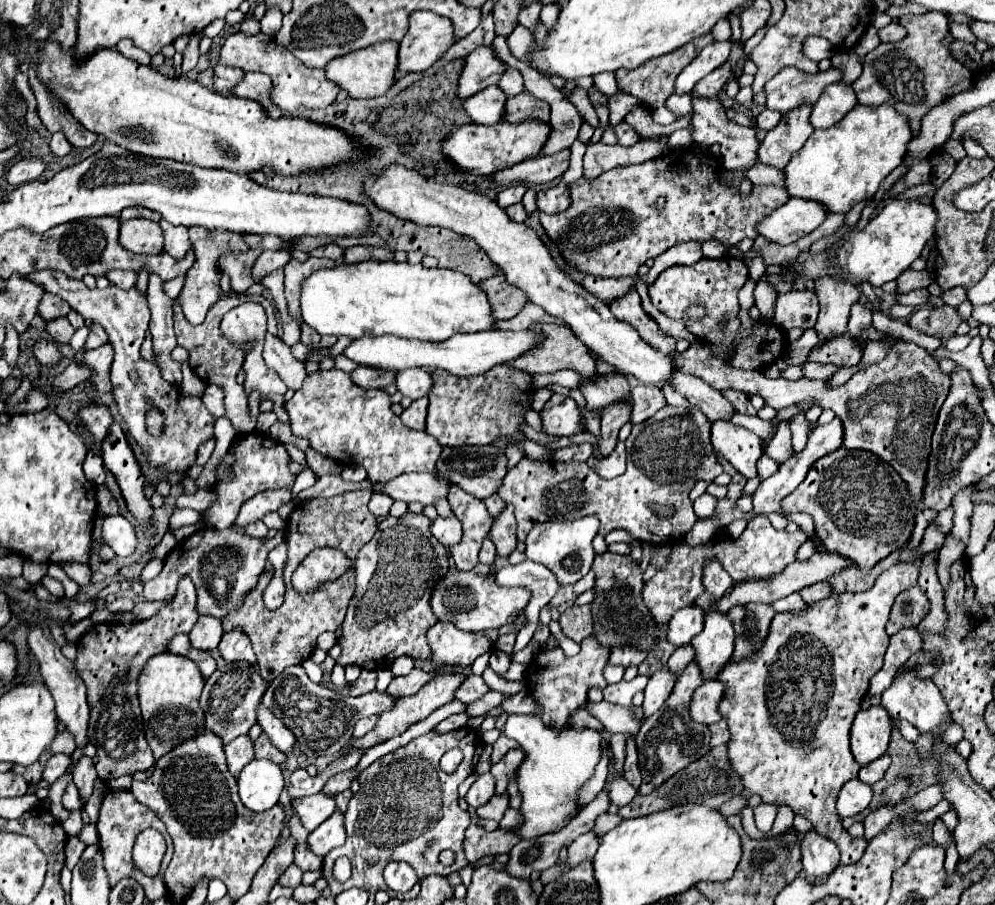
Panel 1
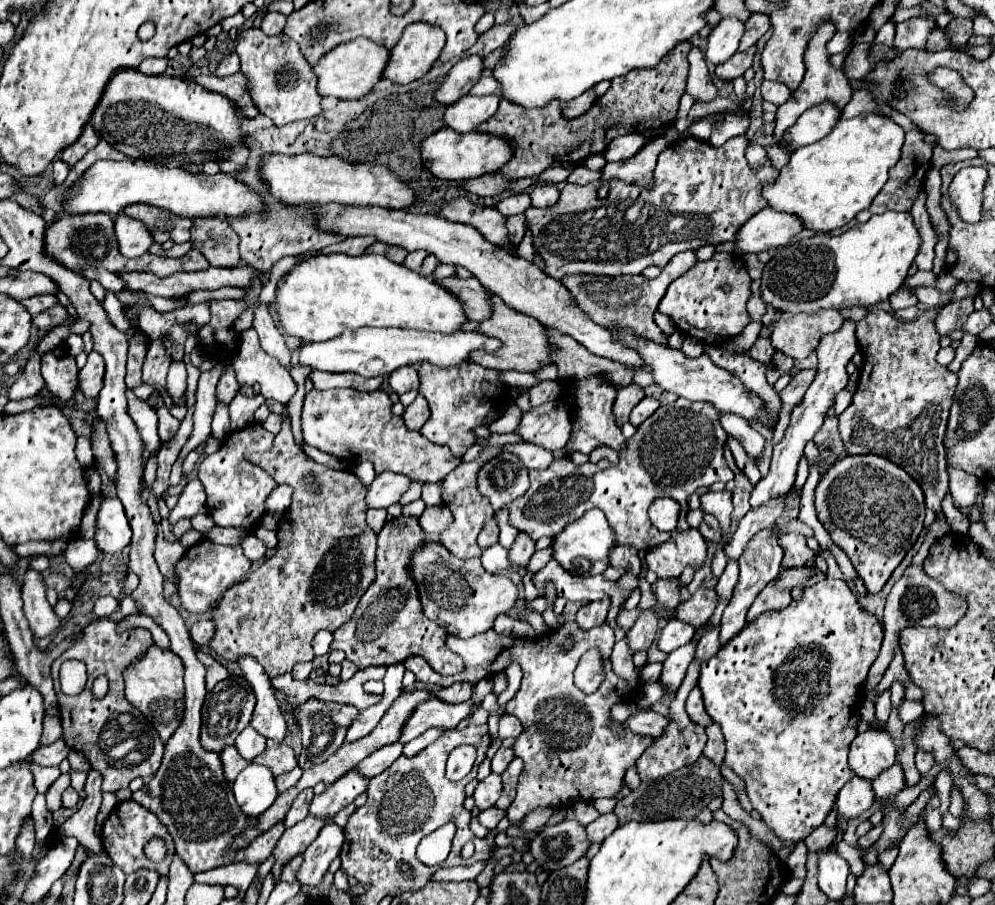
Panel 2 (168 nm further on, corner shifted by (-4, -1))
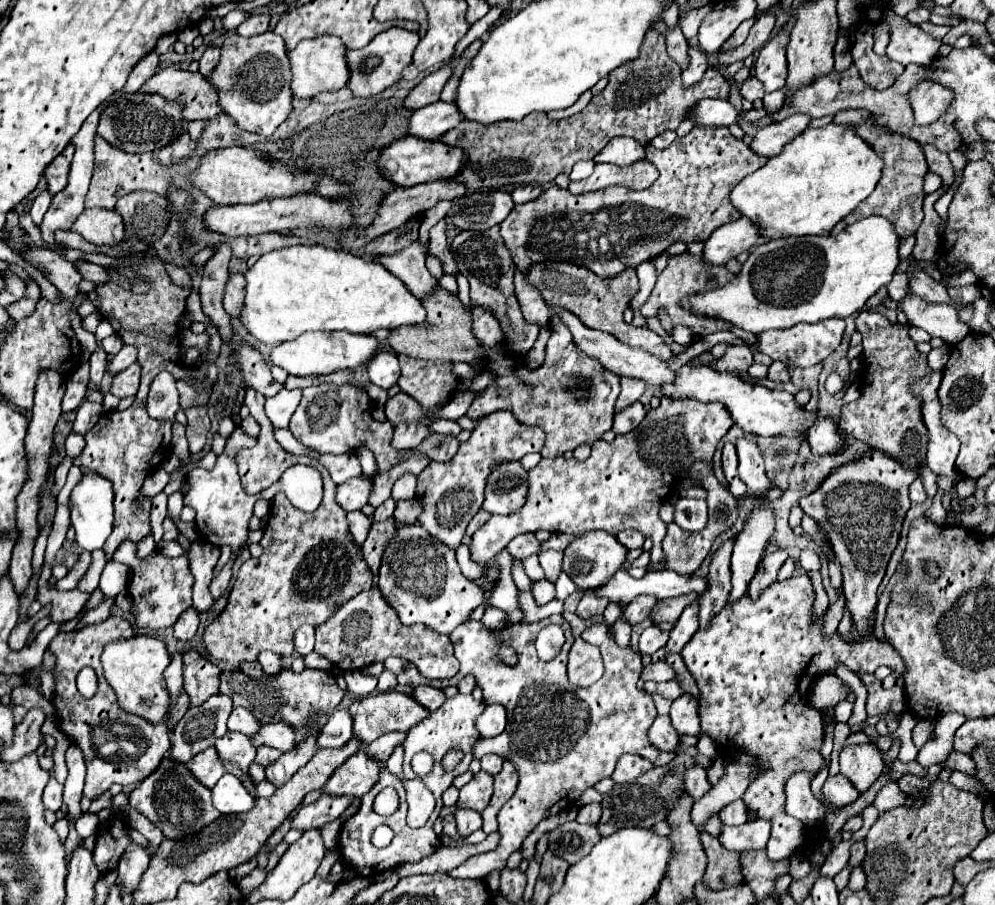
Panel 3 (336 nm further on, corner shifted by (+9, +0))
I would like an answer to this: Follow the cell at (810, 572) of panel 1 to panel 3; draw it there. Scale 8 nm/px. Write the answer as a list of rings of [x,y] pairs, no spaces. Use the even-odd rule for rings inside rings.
[[[683,594],[677,598],[667,598],[667,600],[659,600],[651,612],[651,618],[655,624],[661,622],[671,622],[675,624],[677,618],[681,616],[681,612],[685,610],[685,606],[693,604],[697,600],[697,594]]]

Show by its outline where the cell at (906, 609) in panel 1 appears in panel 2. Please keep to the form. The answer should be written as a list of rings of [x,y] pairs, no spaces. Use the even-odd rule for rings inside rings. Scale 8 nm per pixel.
[[[910,565],[904,571],[902,579],[892,587],[892,591],[888,595],[886,609],[884,609],[884,643],[882,643],[878,659],[874,661],[874,665],[868,671],[868,677],[864,681],[862,693],[868,695],[880,683],[884,671],[888,669],[888,665],[890,665],[890,661],[894,657],[894,645],[898,641],[898,631],[902,631],[904,627],[912,627],[912,625],[926,625],[926,627],[948,629],[948,627],[958,623],[958,619],[963,617],[966,610],[967,603],[965,600],[947,591],[937,580],[930,579],[922,566]]]

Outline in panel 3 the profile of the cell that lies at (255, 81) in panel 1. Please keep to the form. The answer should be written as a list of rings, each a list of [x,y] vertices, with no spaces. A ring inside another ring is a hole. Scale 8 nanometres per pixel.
[[[163,68],[141,86],[141,92],[155,92],[169,100],[183,96],[183,116],[187,120],[213,120],[223,114],[217,104],[217,90],[201,72]]]

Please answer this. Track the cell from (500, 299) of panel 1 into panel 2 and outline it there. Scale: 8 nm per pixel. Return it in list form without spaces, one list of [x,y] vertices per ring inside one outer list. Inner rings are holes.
[[[432,277],[432,281],[460,299],[468,321],[482,321],[490,315],[492,311],[490,301],[486,297],[486,289],[482,287],[482,283],[478,283],[478,279],[474,277],[470,279],[434,279]]]

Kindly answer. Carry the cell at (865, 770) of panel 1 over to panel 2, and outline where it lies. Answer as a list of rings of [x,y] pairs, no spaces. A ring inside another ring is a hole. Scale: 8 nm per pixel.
[[[900,763],[886,769],[878,779],[874,779],[872,785],[874,785],[874,793],[876,793],[878,799],[888,799],[888,797],[900,793],[904,789],[904,785],[906,785]]]

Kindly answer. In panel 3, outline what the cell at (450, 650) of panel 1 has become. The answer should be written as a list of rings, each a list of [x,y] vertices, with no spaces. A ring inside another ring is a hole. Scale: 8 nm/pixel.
[[[561,614],[549,616],[535,624],[511,624],[497,634],[485,628],[483,622],[467,620],[461,626],[457,626],[449,638],[455,646],[455,656],[461,664],[459,672],[453,678],[427,679],[419,674],[419,670],[409,660],[395,656],[385,660],[385,668],[397,676],[397,682],[401,686],[424,684],[444,689],[447,686],[457,686],[459,680],[467,674],[475,676],[477,684],[483,690],[483,700],[487,704],[505,706],[507,728],[495,738],[479,738],[473,748],[473,754],[499,754],[505,760],[509,760],[519,774],[519,786],[515,794],[503,804],[497,816],[501,834],[499,846],[495,850],[467,858],[459,868],[451,870],[449,876],[483,880],[491,870],[503,870],[509,854],[521,848],[521,842],[543,818],[549,818],[565,806],[577,802],[587,788],[593,788],[599,780],[611,776],[621,754],[639,754],[651,760],[655,766],[665,766],[675,758],[673,752],[661,752],[653,748],[653,744],[647,740],[647,728],[649,724],[653,724],[657,710],[653,698],[637,690],[637,682],[643,668],[641,654],[633,652],[631,648],[619,648],[615,640],[607,636],[605,624],[591,624],[581,634],[585,642],[599,646],[605,664],[603,678],[591,688],[575,688],[567,682],[565,660],[575,638],[569,622],[563,620]],[[547,624],[559,624],[567,636],[561,654],[551,662],[539,660],[535,652],[537,634]],[[501,646],[509,646],[517,652],[515,666],[499,662],[495,658]]]

